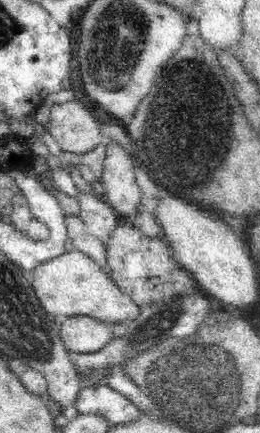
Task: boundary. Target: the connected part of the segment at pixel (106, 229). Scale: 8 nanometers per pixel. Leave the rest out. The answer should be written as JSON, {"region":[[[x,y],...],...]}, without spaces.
{"region":[[[80,191],[77,199],[80,204],[79,217],[86,224],[87,230],[100,242],[106,242],[118,225],[116,210],[102,198],[92,196],[92,192],[88,194]]]}

